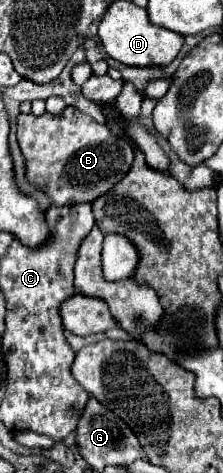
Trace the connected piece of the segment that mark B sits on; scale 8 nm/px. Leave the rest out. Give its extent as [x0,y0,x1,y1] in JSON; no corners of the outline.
[17,107,133,205]

